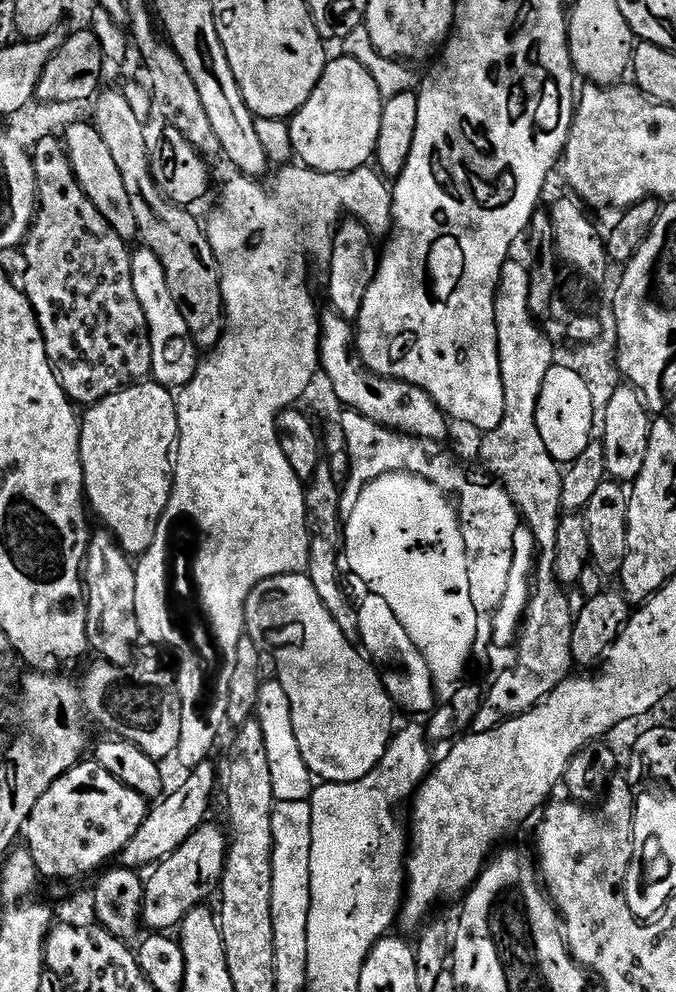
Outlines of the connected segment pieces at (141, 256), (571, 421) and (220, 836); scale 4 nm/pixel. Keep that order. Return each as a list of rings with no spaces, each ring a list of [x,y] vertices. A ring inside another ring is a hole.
[[[143,246],[137,248],[137,252],[135,249],[131,253],[132,285],[148,323],[152,350],[151,379],[169,390],[179,390],[194,378],[196,369],[202,363],[202,356],[190,334],[190,326],[186,326],[186,318],[182,318],[182,310],[178,310],[178,302],[174,302],[174,294],[170,294],[170,282],[166,282],[166,270],[162,270],[158,254]]]
[[[560,362],[553,363],[552,367],[546,372],[546,382],[542,390],[535,397],[534,407],[536,409],[536,421],[538,422],[538,434],[542,434],[542,442],[546,442],[546,450],[556,459],[556,463],[561,466],[573,464],[586,450],[588,444],[593,443],[592,423],[597,423],[598,408],[593,404],[590,389],[583,380],[582,374],[575,373]]]
[[[212,822],[201,824],[194,834],[190,834],[190,838],[186,838],[186,842],[182,842],[173,856],[167,856],[155,865],[156,873],[147,877],[144,886],[142,924],[145,929],[156,934],[167,933],[183,922],[185,914],[197,907],[203,896],[211,892],[213,895],[214,886],[219,885],[224,874],[224,858],[228,850],[225,829],[220,828],[215,828]]]

